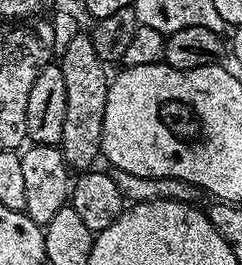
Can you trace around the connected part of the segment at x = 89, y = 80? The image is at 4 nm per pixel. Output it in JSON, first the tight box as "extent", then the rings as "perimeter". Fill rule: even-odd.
{"extent":[58,34,110,170],"perimeter":[[[79,34],[71,39],[65,52],[58,56],[58,63],[62,70],[62,79],[66,81],[66,122],[62,122],[62,138],[59,147],[64,149],[64,157],[68,163],[69,169],[88,170],[93,167],[92,164],[101,155],[100,139],[104,133],[104,115],[108,107],[108,85],[110,83],[110,72],[107,72],[106,62],[98,58],[98,50],[94,50],[94,42],[91,35]]]}

